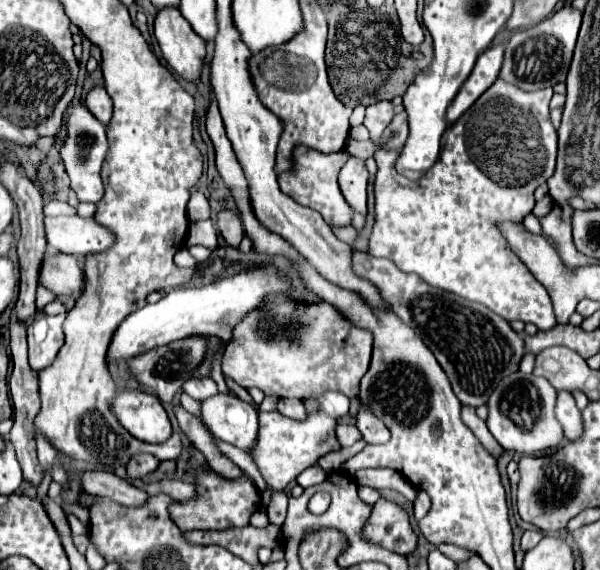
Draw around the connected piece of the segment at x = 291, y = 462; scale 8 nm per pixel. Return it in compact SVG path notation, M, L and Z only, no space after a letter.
M324 391L316 397L316 409L306 413L306 419L294 421L290 417L280 415L278 411L260 413L260 437L256 445L256 457L252 457L268 483L268 491L262 493L262 503L268 505L270 491L284 489L290 481L294 481L304 469L312 467L322 455L336 451L340 445L334 435L334 427L340 417L348 413L348 397L338 391Z

